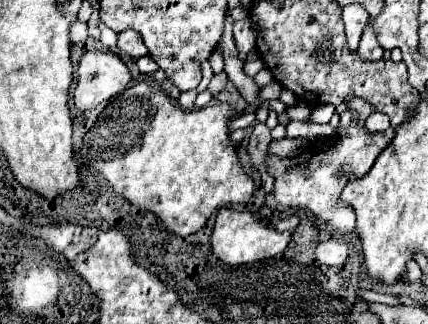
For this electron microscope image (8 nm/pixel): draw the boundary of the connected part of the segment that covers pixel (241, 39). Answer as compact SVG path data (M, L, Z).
M243 18L239 22L233 24L233 36L235 36L235 44L239 48L239 58L245 60L249 50L255 50L255 32L251 30L251 20Z

